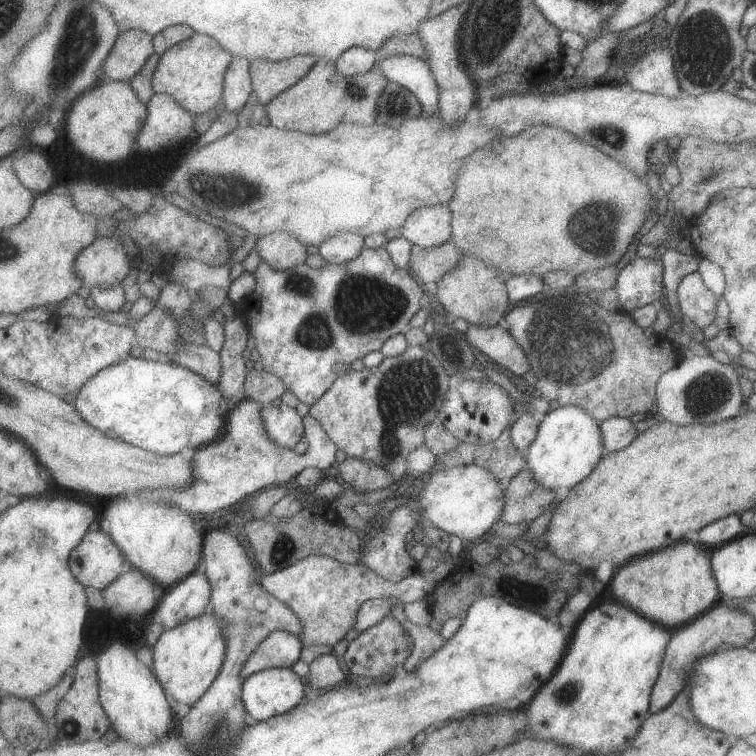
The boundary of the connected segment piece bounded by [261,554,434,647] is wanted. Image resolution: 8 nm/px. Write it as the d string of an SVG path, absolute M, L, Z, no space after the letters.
M310 555L302 562L297 562L294 566L281 570L277 573L264 573L261 576L261 583L279 599L287 602L301 616L306 630L302 640L305 646L330 645L335 647L341 640L348 636L352 628L357 628L358 615L360 609L372 599L399 599L402 603L411 603L424 600L427 594L433 594L434 585L416 572L413 579L399 584L392 584L386 577L379 575L372 567L365 562L358 565L349 565L335 559L332 555Z

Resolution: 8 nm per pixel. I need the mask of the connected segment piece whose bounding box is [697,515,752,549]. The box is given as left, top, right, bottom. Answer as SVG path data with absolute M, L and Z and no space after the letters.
M728 515L702 527L697 533L700 536L700 544L706 544L707 549L712 549L752 532L742 524L738 515Z

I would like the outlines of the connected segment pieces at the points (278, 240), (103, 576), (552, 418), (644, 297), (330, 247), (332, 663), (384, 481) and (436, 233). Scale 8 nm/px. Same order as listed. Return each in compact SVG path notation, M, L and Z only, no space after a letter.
M284 231L258 238L256 250L262 260L268 261L277 271L287 271L308 262L308 246L296 235Z
M103 528L100 531L90 531L85 536L82 544L72 553L71 565L74 574L81 579L82 584L87 587L96 587L101 591L108 589L114 581L132 568L125 551Z
M561 405L540 418L540 426L534 442L524 452L534 480L546 490L557 492L571 489L583 481L607 453L600 423L581 406Z
M634 257L624 268L621 268L614 289L626 313L650 303L657 304L664 292L662 259Z
M344 231L324 242L319 250L328 263L343 265L356 260L366 247L365 237Z
M334 652L315 659L311 664L311 676L307 680L311 690L332 688L332 686L340 684L349 675L344 672L342 663L343 659Z
M347 457L339 470L342 478L362 494L381 488L395 488L394 478L387 468L364 459Z
M448 204L426 205L410 214L400 233L420 248L440 246L452 240L452 222Z

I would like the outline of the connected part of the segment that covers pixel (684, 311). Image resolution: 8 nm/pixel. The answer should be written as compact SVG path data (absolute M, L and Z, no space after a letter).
M699 271L687 274L678 285L677 296L672 303L684 317L701 330L716 318L716 302L719 298L704 284Z

